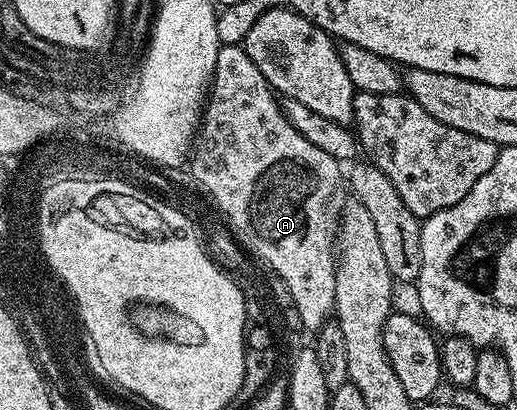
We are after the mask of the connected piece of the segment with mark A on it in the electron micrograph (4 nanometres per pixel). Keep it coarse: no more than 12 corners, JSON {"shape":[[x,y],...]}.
{"shape":[[217,50],[191,165],[317,329],[335,311],[340,161]]}

